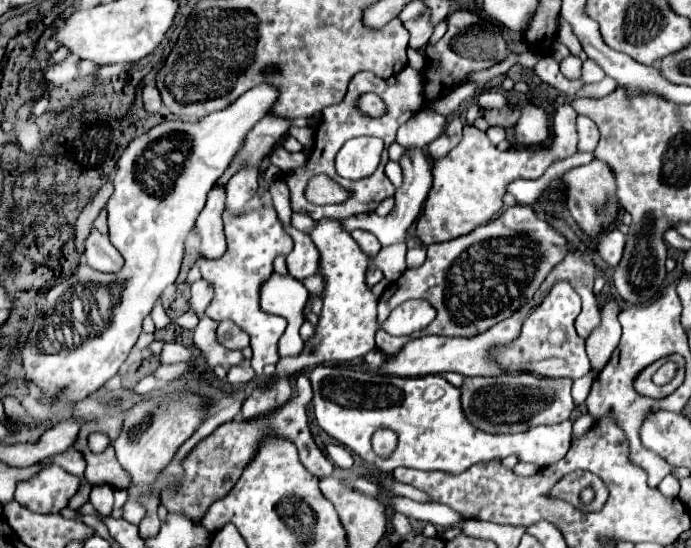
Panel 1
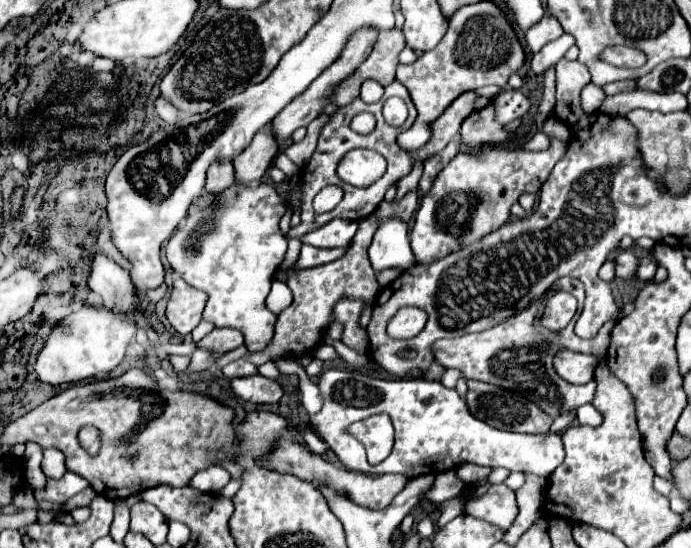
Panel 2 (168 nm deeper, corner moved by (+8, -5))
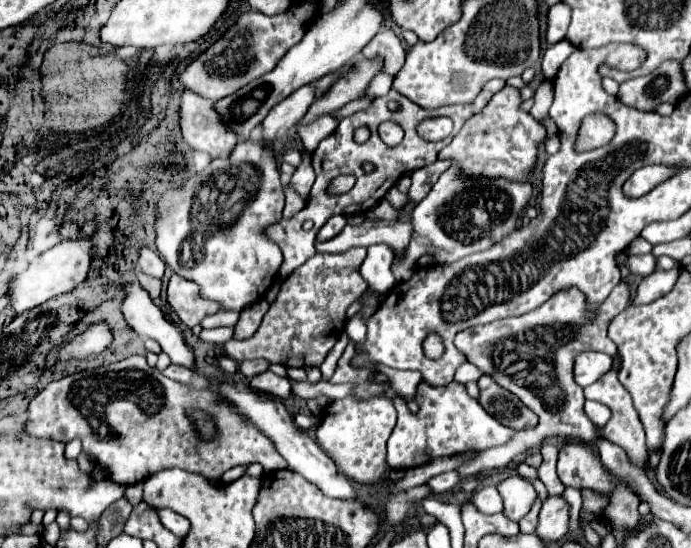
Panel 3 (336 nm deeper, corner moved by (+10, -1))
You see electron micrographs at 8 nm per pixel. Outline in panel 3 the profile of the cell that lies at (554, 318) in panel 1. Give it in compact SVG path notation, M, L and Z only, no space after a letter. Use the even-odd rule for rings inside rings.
M580 353L576 357L576 365L574 365L574 377L576 383L582 387L592 385L594 381L598 381L604 373L608 373L612 369L612 357L606 353Z

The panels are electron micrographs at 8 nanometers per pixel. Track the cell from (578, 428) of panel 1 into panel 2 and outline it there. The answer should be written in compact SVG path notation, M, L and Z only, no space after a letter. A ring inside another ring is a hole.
M588 403L584 407L578 409L578 423L580 425L590 425L590 427L598 427L602 423L602 415Z

